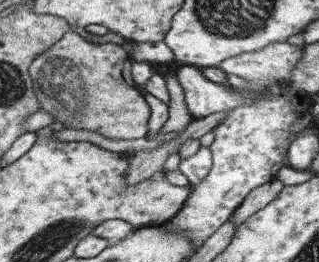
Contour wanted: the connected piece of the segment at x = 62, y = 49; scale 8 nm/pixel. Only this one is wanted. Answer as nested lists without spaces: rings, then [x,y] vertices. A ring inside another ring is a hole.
[[[69,31],[65,32],[59,41],[56,41],[47,51],[40,53],[27,67],[27,74],[31,78],[32,90],[35,94],[37,101],[39,102],[39,109],[47,113],[52,114],[52,121],[59,122],[63,127],[67,129],[82,129],[98,133],[107,139],[139,139],[139,137],[145,137],[148,132],[147,121],[149,117],[149,108],[147,107],[144,96],[139,93],[139,88],[136,87],[132,80],[130,73],[132,59],[130,55],[125,52],[120,45],[103,43],[97,44],[86,41],[85,38],[79,36],[77,33]]]

